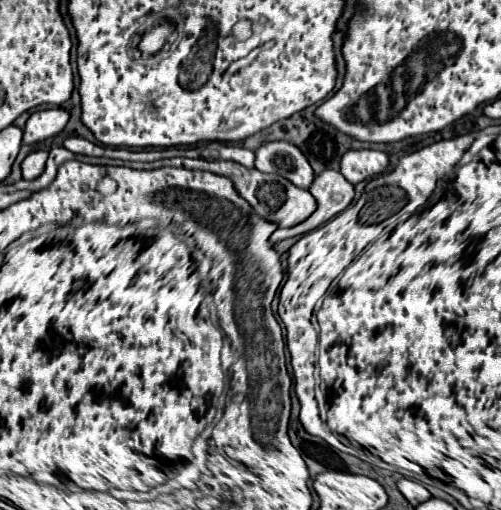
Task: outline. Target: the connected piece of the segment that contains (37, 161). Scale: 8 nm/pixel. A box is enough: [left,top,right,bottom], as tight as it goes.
[22,150,48,180]

